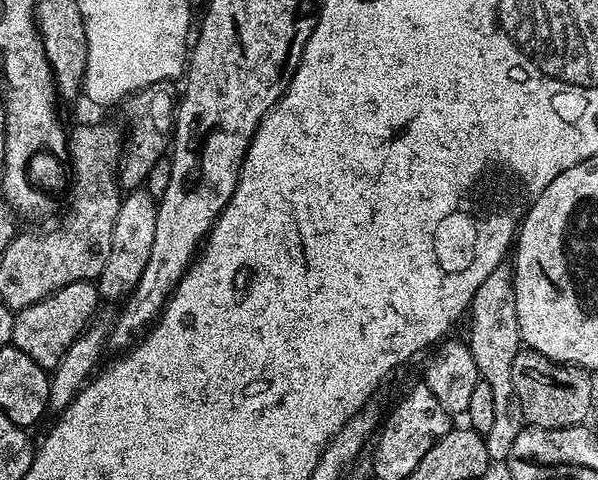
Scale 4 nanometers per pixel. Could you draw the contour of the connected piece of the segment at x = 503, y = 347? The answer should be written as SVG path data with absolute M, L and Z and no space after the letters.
M503 266L492 270L492 274L488 274L488 278L484 278L484 282L480 285L480 290L476 290L476 294L472 298L468 309L468 321L470 320L470 337L468 343L470 353L476 362L476 370L480 380L487 383L492 388L493 405L493 425L492 430L485 435L486 445L488 446L488 454L491 461L505 462L508 454L512 450L516 437L520 435L520 430L524 427L522 419L522 411L520 410L520 402L514 397L514 387L512 386L512 358L516 358L519 348L523 347L522 335L518 329L516 322L516 306L514 305L514 274L509 267Z

